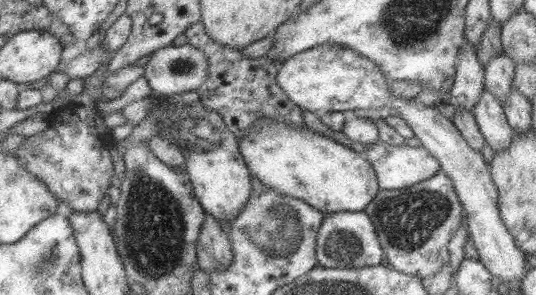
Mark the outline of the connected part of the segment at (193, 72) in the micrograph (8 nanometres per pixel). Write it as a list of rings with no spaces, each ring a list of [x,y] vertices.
[[[172,45],[157,51],[146,66],[146,76],[154,93],[161,97],[176,96],[198,91],[211,77],[211,61],[208,54],[195,45]]]

